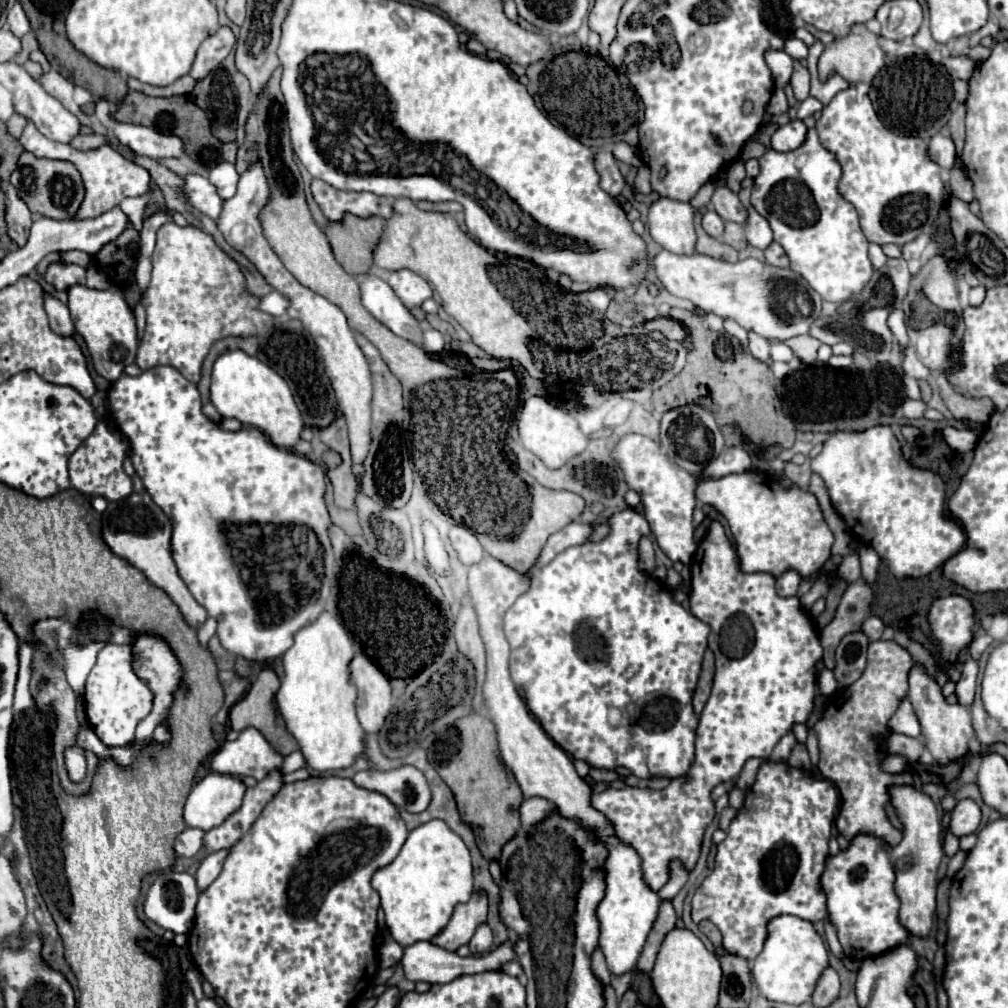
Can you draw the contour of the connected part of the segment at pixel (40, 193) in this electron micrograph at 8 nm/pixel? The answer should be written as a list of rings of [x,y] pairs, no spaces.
[[[22,152],[18,160],[18,168],[10,176],[10,184],[16,188],[18,196],[26,202],[32,214],[40,214],[52,220],[74,218],[76,210],[80,208],[84,200],[84,184],[74,164],[64,162],[64,160],[36,158],[30,152]]]

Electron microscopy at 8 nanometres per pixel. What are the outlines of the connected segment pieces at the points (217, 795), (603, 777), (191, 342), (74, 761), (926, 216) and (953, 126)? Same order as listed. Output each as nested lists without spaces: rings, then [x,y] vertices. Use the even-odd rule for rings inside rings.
[[[208,774],[196,782],[188,794],[184,806],[184,822],[192,828],[210,830],[220,826],[230,814],[234,814],[244,796],[246,786],[238,776]]]
[[[590,768],[590,776],[594,782],[612,782],[618,780],[618,774],[614,770],[600,770],[600,768]]]
[[[192,210],[192,212],[200,218],[202,228],[206,232],[210,232],[212,236],[206,234],[204,230],[200,230],[200,228],[194,228],[194,226],[182,228],[182,226],[178,226],[174,222],[162,224],[162,228],[158,230],[158,234],[156,234],[158,236],[156,238],[156,250],[154,250],[154,256],[152,256],[152,264],[154,264],[152,278],[150,278],[150,286],[142,294],[142,304],[146,308],[146,328],[144,328],[144,336],[140,340],[136,364],[142,370],[154,368],[156,364],[158,366],[170,364],[170,366],[178,368],[184,374],[184,378],[188,378],[190,382],[198,382],[202,362],[204,362],[210,346],[218,338],[224,338],[224,336],[258,336],[262,332],[262,328],[272,322],[272,316],[262,312],[262,310],[256,310],[260,298],[250,296],[246,292],[246,290],[270,290],[270,286],[258,274],[258,270],[250,264],[250,260],[244,254],[236,252],[232,246],[228,246],[224,242],[222,234],[216,228],[216,222],[212,218],[208,218],[204,214],[198,214],[196,210]]]
[[[68,748],[66,750],[66,768],[68,774],[74,782],[80,782],[86,774],[86,758],[84,758],[84,750],[82,748]]]
[[[848,88],[832,98],[832,102],[822,110],[816,122],[816,132],[820,144],[830,150],[842,166],[842,176],[838,180],[838,194],[850,202],[860,214],[860,226],[868,242],[874,244],[896,244],[904,246],[924,232],[930,232],[938,212],[944,204],[944,184],[942,168],[928,158],[928,144],[916,136],[898,136],[890,132],[880,118],[874,114],[874,106],[868,96],[860,96],[856,88]]]
[[[958,104],[958,108],[952,112],[952,118],[948,120],[950,138],[954,140],[958,154],[962,152],[962,146],[964,146],[964,114],[966,114],[966,108],[962,104]]]

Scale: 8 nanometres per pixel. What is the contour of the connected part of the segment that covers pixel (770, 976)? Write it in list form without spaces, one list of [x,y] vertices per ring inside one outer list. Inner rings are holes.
[[[778,916],[768,924],[764,950],[752,962],[752,976],[764,998],[788,1004],[802,1004],[812,998],[822,970],[828,966],[828,950],[814,926],[796,916]]]

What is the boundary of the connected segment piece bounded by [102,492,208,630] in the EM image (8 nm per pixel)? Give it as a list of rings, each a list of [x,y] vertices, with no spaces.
[[[134,492],[128,498],[120,500],[120,502],[110,502],[106,512],[102,514],[102,532],[104,532],[104,542],[110,546],[110,550],[118,556],[122,556],[128,564],[132,564],[134,568],[138,568],[146,580],[156,586],[162,588],[172,602],[180,608],[184,620],[192,626],[192,628],[200,628],[204,624],[206,610],[194,600],[194,596],[190,594],[190,590],[186,588],[184,580],[178,576],[174,558],[172,558],[172,550],[170,550],[170,538],[172,538],[172,522],[168,520],[168,516],[152,502],[148,492]]]

